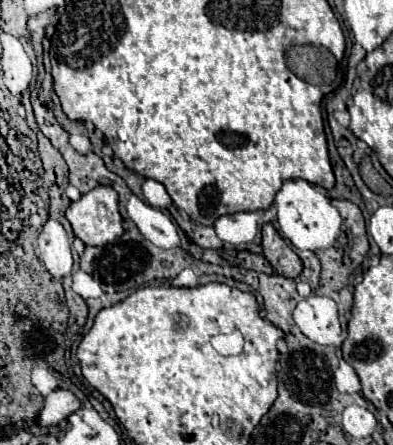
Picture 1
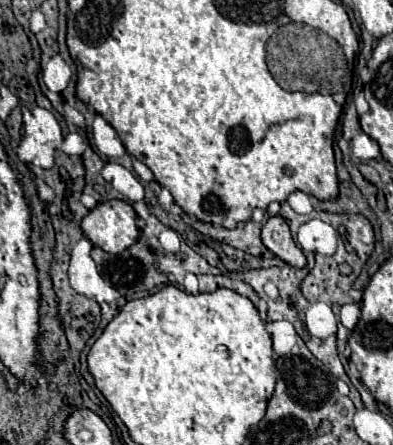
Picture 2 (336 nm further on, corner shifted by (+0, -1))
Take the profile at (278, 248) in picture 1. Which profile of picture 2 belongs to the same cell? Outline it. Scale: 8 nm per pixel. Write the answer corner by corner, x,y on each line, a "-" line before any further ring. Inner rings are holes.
273,216
265,222
263,230
261,230
261,238
263,244
275,254
279,256
283,262
295,266
295,268
303,268
305,266
305,254
297,248
287,222
281,216

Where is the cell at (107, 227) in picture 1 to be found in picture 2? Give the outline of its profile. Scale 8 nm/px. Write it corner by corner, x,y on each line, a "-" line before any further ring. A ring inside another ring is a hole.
123,200
97,204
81,222
85,236
105,252
123,252
139,240
137,214

